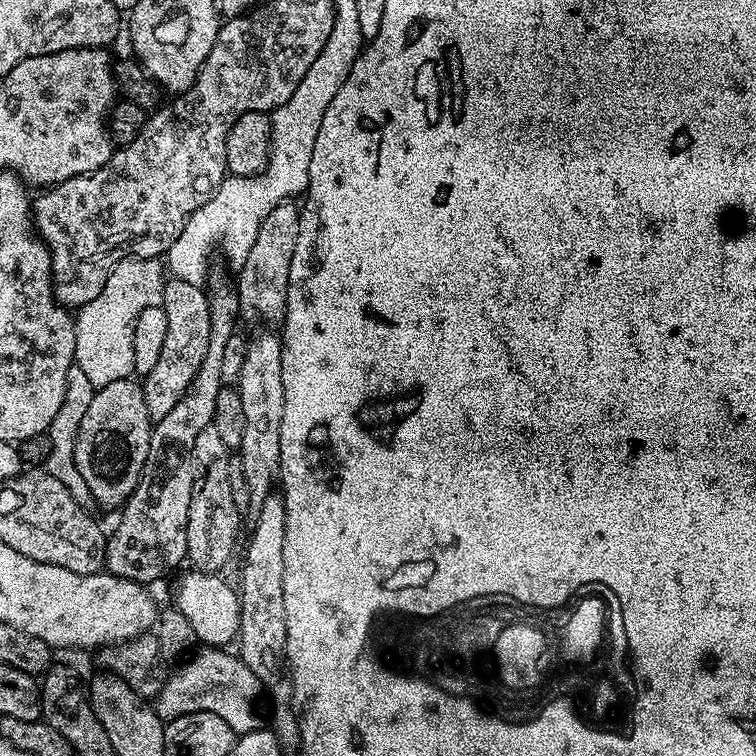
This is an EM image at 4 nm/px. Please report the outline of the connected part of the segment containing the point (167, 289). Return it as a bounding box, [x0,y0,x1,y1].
[142,278,210,422]

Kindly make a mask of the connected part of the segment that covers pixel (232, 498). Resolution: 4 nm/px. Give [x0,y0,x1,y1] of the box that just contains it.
[186,424,241,573]

